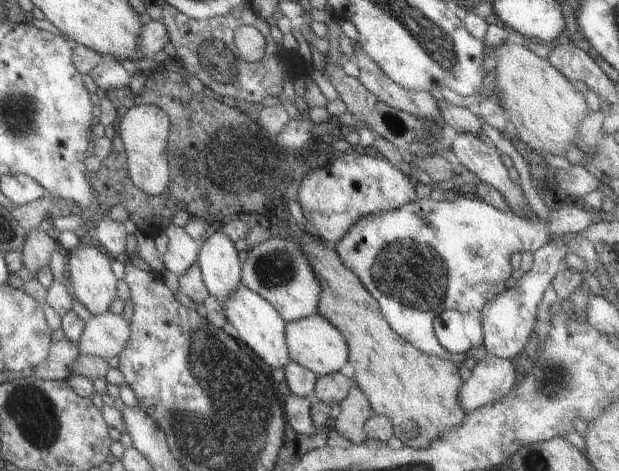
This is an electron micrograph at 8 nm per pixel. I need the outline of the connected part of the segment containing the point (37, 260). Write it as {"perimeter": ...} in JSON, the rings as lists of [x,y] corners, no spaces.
{"perimeter":[[[33,229],[27,232],[21,251],[21,264],[35,279],[41,268],[49,265],[50,258],[57,249],[58,243],[48,232]]]}

